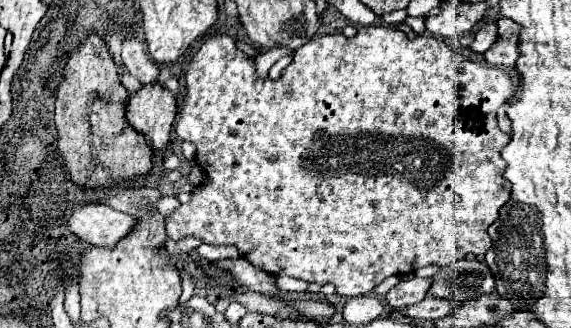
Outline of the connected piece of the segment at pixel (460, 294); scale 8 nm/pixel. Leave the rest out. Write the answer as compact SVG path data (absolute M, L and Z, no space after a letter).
M460 259L448 267L444 267L430 287L430 295L434 297L450 297L458 303L466 301L466 297L474 297L474 293L490 293L494 291L494 275L490 273L486 263Z

